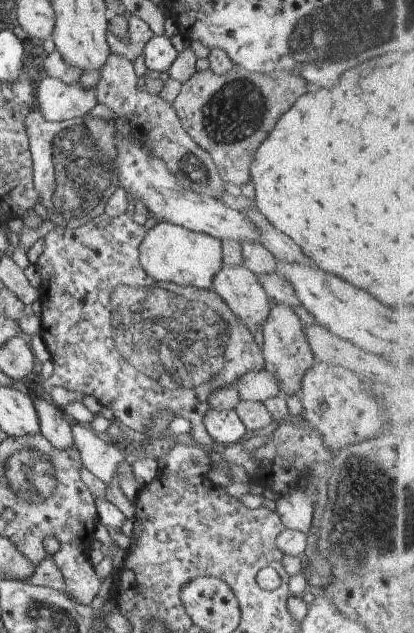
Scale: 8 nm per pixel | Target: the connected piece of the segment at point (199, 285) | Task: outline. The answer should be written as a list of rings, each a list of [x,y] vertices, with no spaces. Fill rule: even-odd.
[[[158,222],[147,231],[138,248],[138,261],[141,269],[154,281],[199,290],[212,288],[213,275],[223,265],[219,240],[167,222]]]

